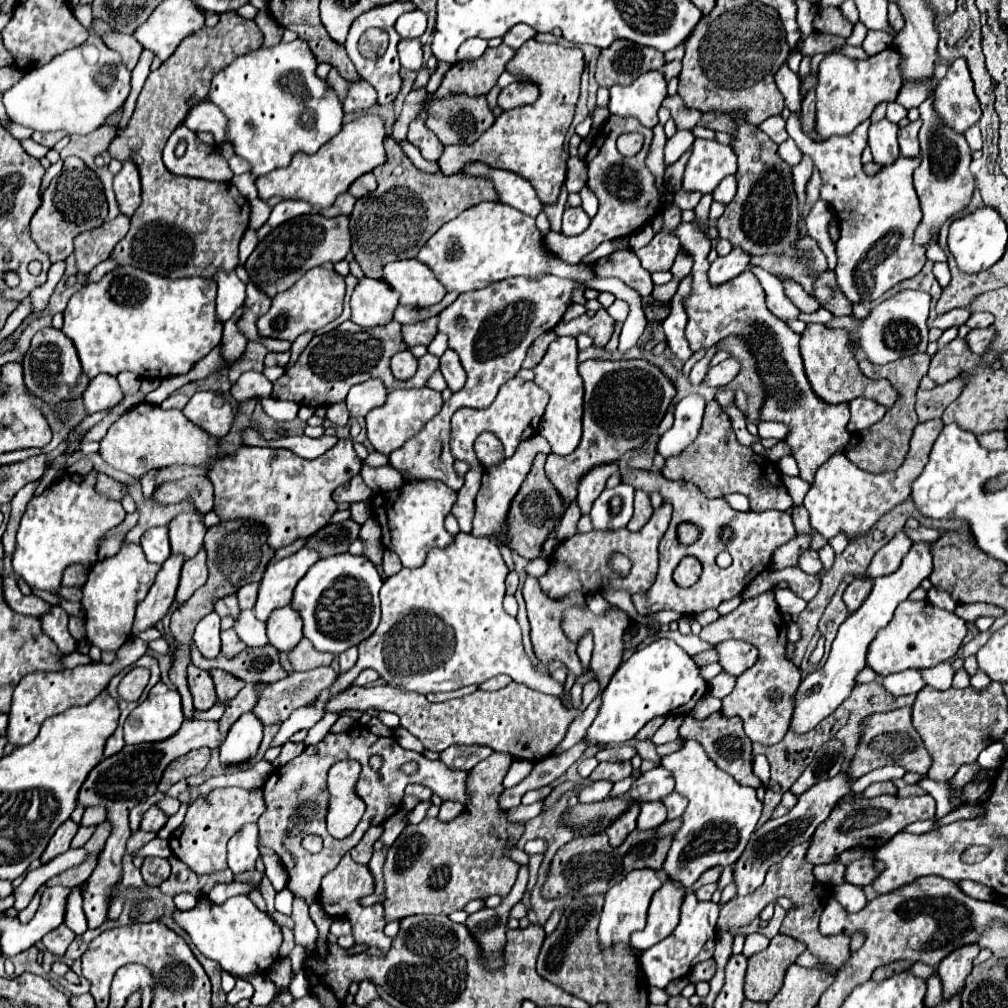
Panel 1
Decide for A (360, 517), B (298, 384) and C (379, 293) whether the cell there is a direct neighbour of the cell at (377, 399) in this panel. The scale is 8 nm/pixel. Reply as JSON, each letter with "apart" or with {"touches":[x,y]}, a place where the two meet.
{"A":"apart","B":{"touches":[365,380]},"C":"apart"}

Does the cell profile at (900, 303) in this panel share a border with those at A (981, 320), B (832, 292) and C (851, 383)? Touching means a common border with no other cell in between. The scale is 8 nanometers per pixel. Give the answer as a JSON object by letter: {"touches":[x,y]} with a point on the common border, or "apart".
{"A":"apart","B":{"touches":[843,315]},"C":{"touches":[840,327]}}

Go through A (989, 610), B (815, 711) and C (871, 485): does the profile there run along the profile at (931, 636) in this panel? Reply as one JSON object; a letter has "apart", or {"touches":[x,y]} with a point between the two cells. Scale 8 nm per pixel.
{"A":{"touches":[959,617]},"B":{"touches":[881,628]},"C":"apart"}

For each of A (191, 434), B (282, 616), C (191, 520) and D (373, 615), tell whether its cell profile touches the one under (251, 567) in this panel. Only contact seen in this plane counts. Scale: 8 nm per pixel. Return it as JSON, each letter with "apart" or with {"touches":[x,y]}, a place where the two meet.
{"A":{"touches":[257,521]},"B":"apart","C":{"touches":[203,537]},"D":"apart"}

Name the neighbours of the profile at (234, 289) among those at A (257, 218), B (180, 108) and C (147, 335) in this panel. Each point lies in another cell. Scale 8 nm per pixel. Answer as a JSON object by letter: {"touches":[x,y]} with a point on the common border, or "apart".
{"A":"apart","B":{"touches":[223,269]},"C":{"touches":[215,301]}}

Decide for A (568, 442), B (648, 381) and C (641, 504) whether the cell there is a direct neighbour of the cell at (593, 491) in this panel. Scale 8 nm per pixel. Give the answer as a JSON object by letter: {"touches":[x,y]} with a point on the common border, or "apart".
{"A":"apart","B":{"touches":[589,472]},"C":"apart"}

